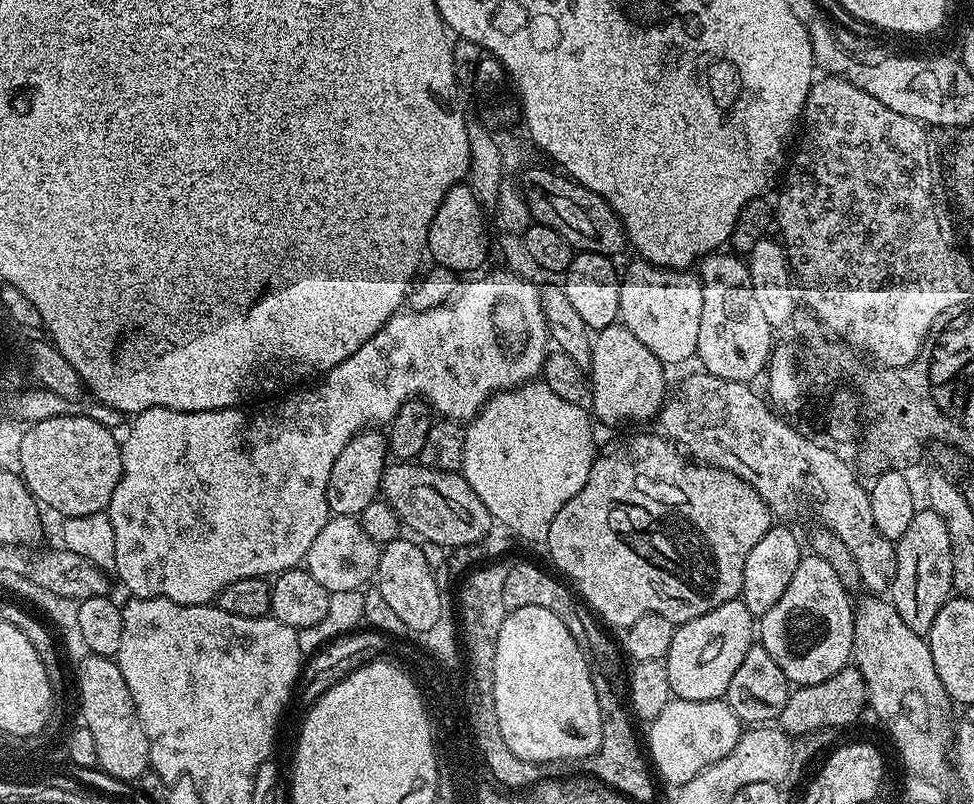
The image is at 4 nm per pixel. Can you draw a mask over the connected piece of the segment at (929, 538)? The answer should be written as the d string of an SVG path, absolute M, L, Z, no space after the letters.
M921 507L910 521L906 534L902 534L895 545L896 572L890 589L892 605L914 634L927 637L930 626L934 626L934 618L938 618L938 610L942 610L944 603L953 595L954 562L950 558L950 534L946 530L946 522L942 522L932 508Z

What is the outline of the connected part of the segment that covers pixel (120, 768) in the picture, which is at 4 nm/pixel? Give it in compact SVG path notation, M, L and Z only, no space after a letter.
M88 654L78 663L84 688L84 716L87 716L86 725L94 738L99 771L118 780L136 782L149 771L150 742L146 738L146 730L142 730L130 686L126 686L126 678L122 678L118 665L110 667L112 662L111 656Z

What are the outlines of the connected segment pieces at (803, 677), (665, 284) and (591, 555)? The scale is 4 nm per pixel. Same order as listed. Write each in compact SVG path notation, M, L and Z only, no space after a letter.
M808 554L801 559L790 586L758 620L758 643L778 662L789 685L826 682L838 670L849 667L853 659L854 600L838 582L830 562Z
M634 260L621 277L620 317L621 323L663 364L690 360L697 350L702 318L700 279L688 270L659 268L648 261Z
M636 432L633 436L612 440L605 448L603 445L597 451L596 458L592 461L590 478L586 478L586 486L582 486L582 490L578 490L578 494L574 494L574 498L570 498L570 502L566 502L566 506L562 506L558 514L554 514L554 522L550 522L546 541L548 556L556 563L555 571L575 589L579 599L605 625L613 624L617 630L634 626L634 622L638 622L642 614L662 614L662 618L670 618L672 624L679 626L714 610L714 606L722 606L722 602L737 599L742 590L742 570L746 570L746 557L750 550L754 550L754 545L760 541L762 534L774 527L774 515L768 507L768 501L753 485L724 468L713 468L703 462L690 462L689 457L671 440L652 432Z

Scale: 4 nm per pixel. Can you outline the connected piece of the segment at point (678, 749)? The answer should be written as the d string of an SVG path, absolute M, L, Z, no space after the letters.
M674 698L668 703L666 710L662 710L662 714L658 714L658 718L651 720L647 728L646 752L650 757L651 767L658 773L661 781L664 779L666 783L672 784L671 786L690 782L690 778L694 778L694 774L698 774L706 766L718 762L718 758L726 758L726 754L730 754L730 750L734 750L742 731L740 719L734 714L734 710L730 710L727 700L723 698L718 700L678 700Z

